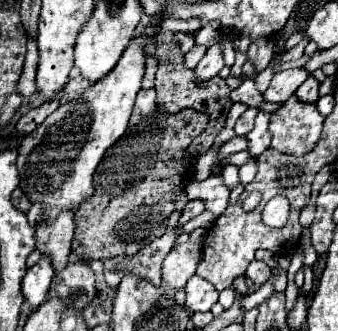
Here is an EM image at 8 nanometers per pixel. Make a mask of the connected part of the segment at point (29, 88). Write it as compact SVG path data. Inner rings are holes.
M29 39L25 67L23 67L23 73L21 73L21 79L19 79L19 93L23 97L31 97L37 91L35 73L37 73L37 43L33 39Z

